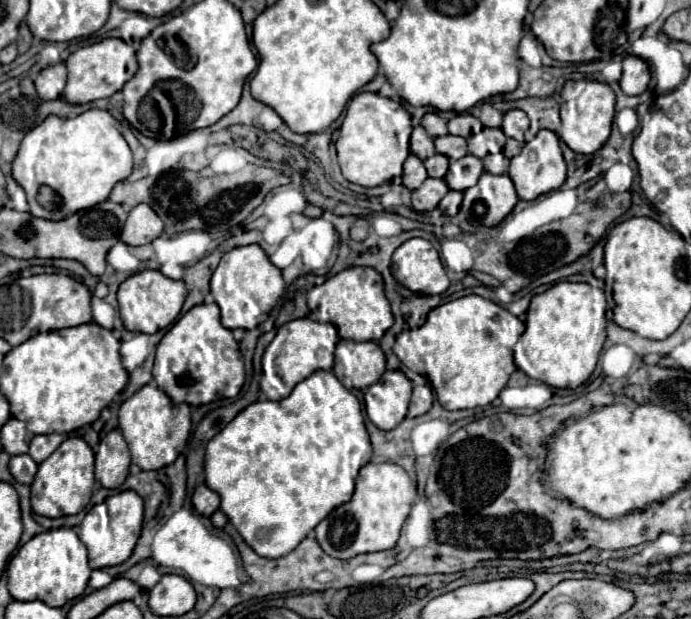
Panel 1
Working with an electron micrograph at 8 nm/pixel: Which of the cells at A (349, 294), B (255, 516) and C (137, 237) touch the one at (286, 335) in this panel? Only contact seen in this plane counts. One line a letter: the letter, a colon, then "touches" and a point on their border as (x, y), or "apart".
A: touches (335, 328)
B: touches (295, 385)
C: apart

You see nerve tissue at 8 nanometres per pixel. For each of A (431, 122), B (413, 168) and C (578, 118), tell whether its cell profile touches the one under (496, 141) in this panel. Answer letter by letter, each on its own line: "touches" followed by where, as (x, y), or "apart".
A: apart
B: apart
C: apart

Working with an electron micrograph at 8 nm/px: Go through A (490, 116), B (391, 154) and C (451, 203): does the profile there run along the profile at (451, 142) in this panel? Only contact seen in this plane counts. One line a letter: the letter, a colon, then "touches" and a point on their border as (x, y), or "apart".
A: apart
B: apart
C: apart

